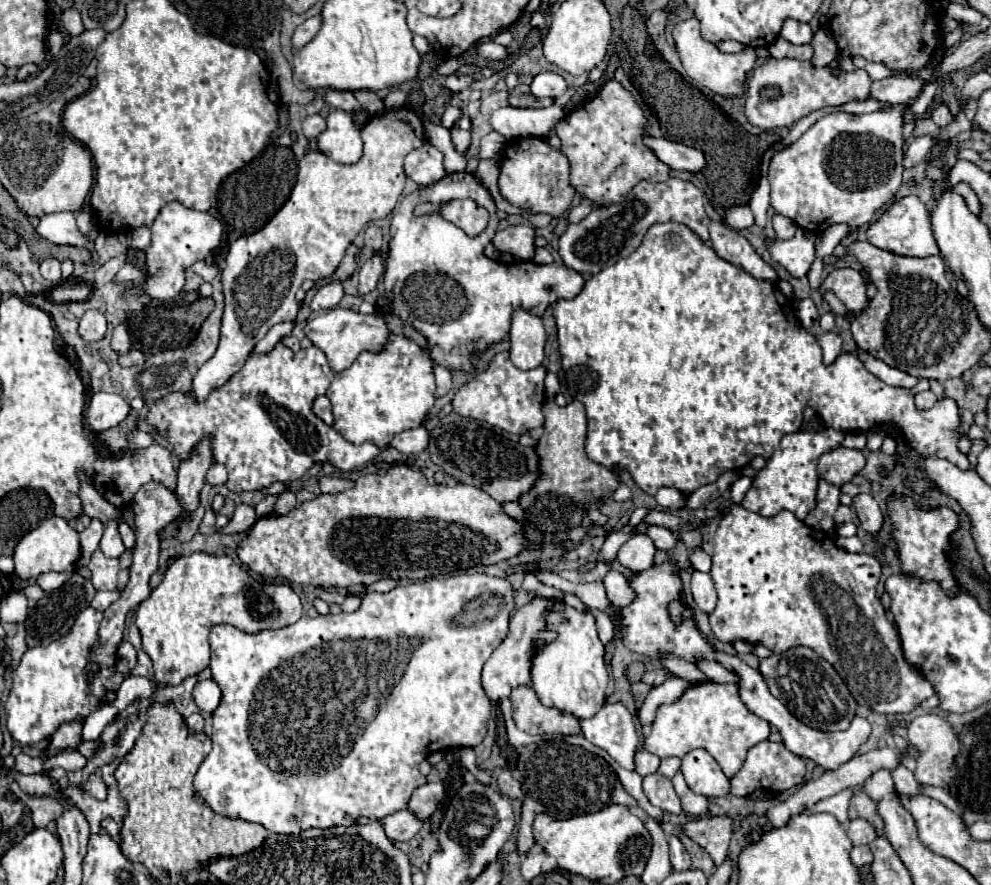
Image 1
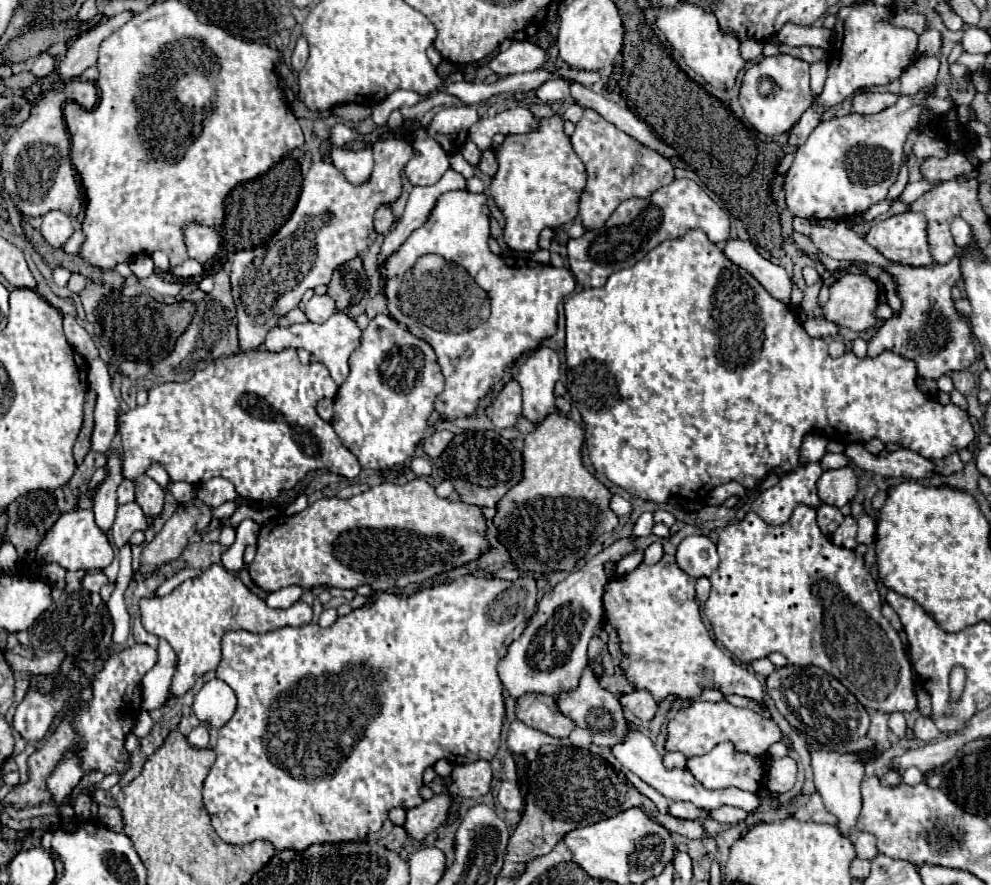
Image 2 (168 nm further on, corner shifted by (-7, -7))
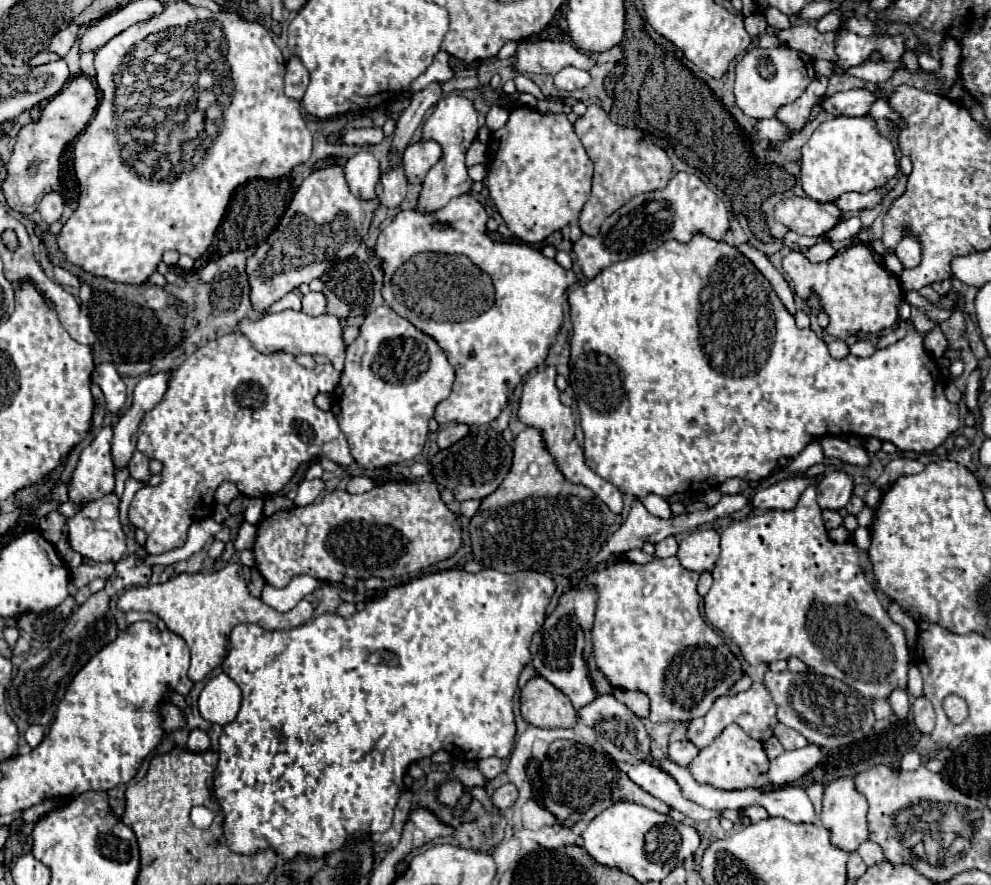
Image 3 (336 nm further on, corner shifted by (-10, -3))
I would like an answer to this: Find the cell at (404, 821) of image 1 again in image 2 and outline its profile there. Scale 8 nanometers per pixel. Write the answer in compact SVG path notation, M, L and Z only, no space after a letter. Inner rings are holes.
M442 792L442 794L434 794L430 800L424 800L420 806L408 810L404 824L406 832L416 840L422 840L426 834L434 832L446 820L450 802L452 802L450 794Z

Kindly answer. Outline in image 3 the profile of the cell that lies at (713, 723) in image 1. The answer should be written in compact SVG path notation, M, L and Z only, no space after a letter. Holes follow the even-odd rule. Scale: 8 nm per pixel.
M755 682L747 692L741 692L737 696L721 696L713 702L711 710L701 716L701 718L693 718L687 722L687 740L693 742L699 750L701 748L707 748L729 724L739 724L751 738L759 740L759 742L765 742L767 738L773 736L773 726L777 724L777 706L771 698L771 694L767 692L765 684L761 682Z

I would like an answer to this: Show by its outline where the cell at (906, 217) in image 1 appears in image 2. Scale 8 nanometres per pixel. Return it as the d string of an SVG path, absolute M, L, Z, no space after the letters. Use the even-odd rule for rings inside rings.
M904 212L904 214L898 214L898 216L892 216L888 220L872 224L872 228L864 234L864 240L894 264L922 268L922 266L930 266L934 262L930 252L928 252L926 218L922 214L916 214L916 212Z

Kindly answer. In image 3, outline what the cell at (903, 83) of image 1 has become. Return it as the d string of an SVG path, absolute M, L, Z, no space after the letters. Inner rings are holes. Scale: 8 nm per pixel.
M867 88L837 92L831 98L823 98L821 106L833 116L867 116L871 104L875 102L875 94Z

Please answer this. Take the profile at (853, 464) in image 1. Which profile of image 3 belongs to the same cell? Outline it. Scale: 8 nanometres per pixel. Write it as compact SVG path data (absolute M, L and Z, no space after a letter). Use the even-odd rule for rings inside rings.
M833 470L817 484L817 502L821 508L839 510L853 494L853 478L843 470Z

